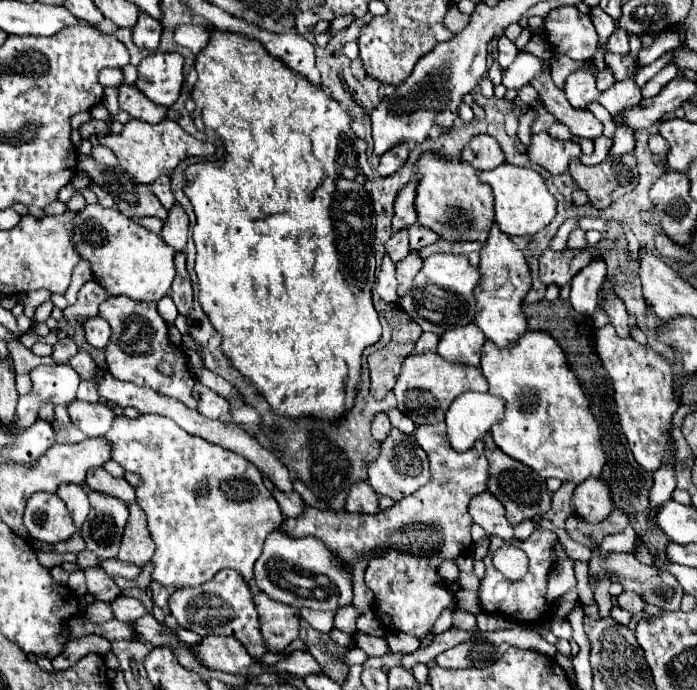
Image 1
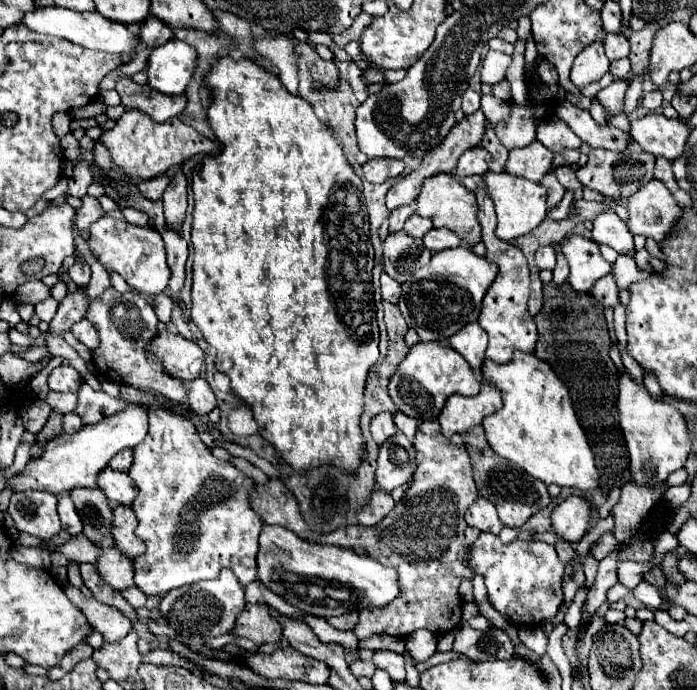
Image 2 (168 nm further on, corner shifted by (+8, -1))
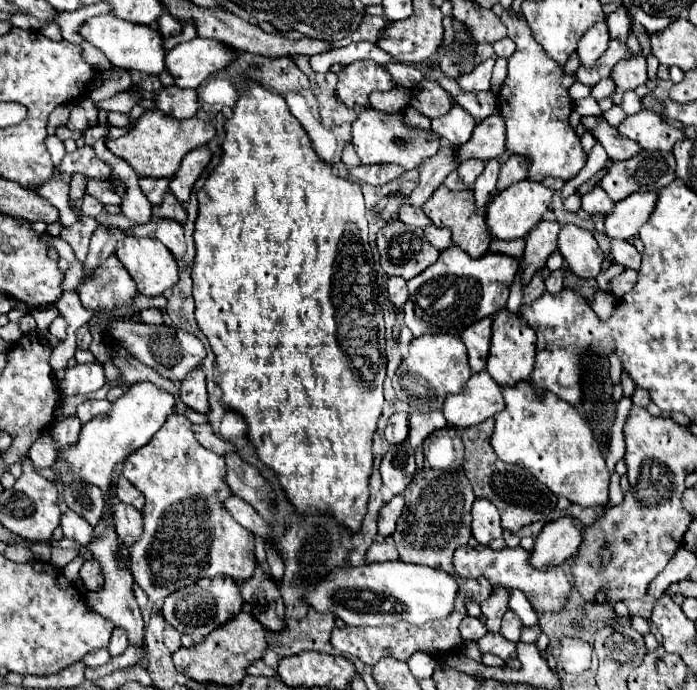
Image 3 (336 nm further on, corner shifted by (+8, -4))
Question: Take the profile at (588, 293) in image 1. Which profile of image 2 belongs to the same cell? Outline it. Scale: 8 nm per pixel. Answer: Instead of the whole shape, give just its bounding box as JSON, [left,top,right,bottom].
[561,234,611,292]

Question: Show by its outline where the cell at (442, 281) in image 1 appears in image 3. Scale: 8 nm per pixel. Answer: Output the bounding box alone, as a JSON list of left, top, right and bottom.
[405,245,517,337]

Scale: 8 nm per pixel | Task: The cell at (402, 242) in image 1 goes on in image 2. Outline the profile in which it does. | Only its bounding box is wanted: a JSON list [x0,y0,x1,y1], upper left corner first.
[389,206,413,232]

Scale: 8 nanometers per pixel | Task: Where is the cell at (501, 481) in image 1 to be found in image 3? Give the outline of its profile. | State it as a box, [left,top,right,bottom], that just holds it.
[461,419,557,533]

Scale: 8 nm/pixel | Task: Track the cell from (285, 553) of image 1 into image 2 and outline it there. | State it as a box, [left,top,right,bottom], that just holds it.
[257,524,399,618]

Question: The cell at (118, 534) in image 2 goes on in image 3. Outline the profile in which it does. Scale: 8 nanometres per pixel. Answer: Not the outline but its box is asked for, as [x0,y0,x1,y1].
[113,503,143,547]

